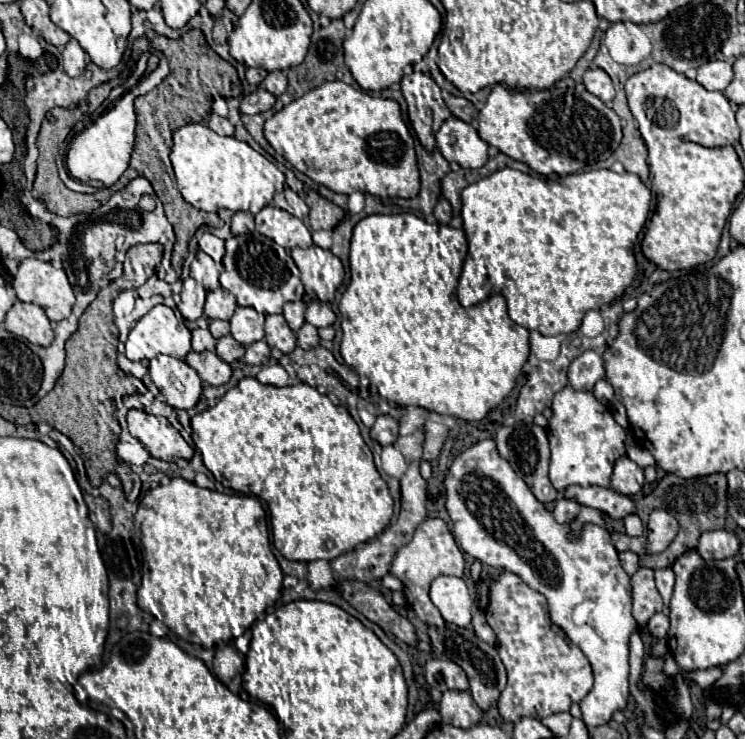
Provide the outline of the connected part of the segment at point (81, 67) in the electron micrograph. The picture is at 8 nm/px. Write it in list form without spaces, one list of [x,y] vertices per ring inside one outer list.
[[[71,39],[65,49],[63,49],[63,59],[65,59],[65,73],[69,77],[79,77],[85,73],[85,67],[89,63],[89,55],[83,51],[83,47]]]

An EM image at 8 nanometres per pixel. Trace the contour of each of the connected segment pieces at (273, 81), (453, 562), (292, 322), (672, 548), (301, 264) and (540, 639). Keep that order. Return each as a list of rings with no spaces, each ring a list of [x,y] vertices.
[[[271,71],[263,83],[261,83],[263,89],[267,89],[269,93],[273,93],[275,97],[279,97],[285,89],[287,89],[287,75],[283,71]]]
[[[427,519],[417,527],[413,539],[397,551],[393,565],[391,565],[391,573],[403,583],[403,595],[405,595],[411,611],[417,615],[417,619],[421,619],[427,625],[433,623],[436,627],[443,627],[445,621],[429,599],[429,587],[431,587],[431,581],[439,575],[461,577],[463,563],[465,563],[463,553],[455,545],[455,539],[453,539],[451,531],[447,529],[447,525],[441,519]]]
[[[303,301],[285,303],[285,307],[283,307],[283,315],[285,315],[285,319],[287,319],[287,323],[289,323],[289,327],[291,327],[293,331],[301,329],[301,325],[305,323],[303,313],[305,313],[305,303],[303,303]]]
[[[667,473],[647,497],[637,501],[637,515],[641,517],[643,525],[647,523],[647,517],[649,517],[649,513],[653,509],[663,509],[669,515],[673,515],[677,519],[677,523],[679,523],[679,533],[673,539],[673,543],[663,553],[659,553],[659,555],[647,555],[647,551],[645,551],[645,539],[647,537],[645,535],[629,537],[629,539],[615,539],[613,537],[613,545],[615,545],[615,549],[619,553],[621,551],[637,553],[639,559],[641,559],[641,565],[647,565],[651,569],[671,567],[679,555],[683,555],[685,551],[691,551],[691,549],[697,547],[699,535],[703,531],[723,529],[725,515],[727,515],[725,493],[727,493],[727,479],[725,479],[723,473],[713,473],[713,475],[705,475],[705,477],[695,477],[695,479],[681,479],[681,477],[673,475],[673,473]]]
[[[315,245],[309,249],[293,249],[291,257],[301,271],[305,293],[317,301],[333,301],[345,275],[341,261],[331,251]]]
[[[501,571],[497,577],[489,577],[487,579],[487,587],[489,587],[489,605],[485,609],[487,615],[487,623],[491,625],[491,629],[497,635],[497,651],[499,657],[507,669],[509,679],[513,677],[531,677],[535,683],[535,697],[499,697],[497,699],[497,709],[499,715],[505,721],[517,723],[521,717],[547,717],[553,713],[561,713],[561,711],[569,711],[569,707],[573,703],[579,703],[593,687],[593,673],[591,673],[591,665],[587,661],[587,657],[581,653],[579,647],[575,647],[567,635],[563,633],[563,629],[559,629],[557,625],[553,625],[553,621],[547,615],[547,601],[541,593],[533,591],[531,587],[527,587],[515,573],[509,571]]]

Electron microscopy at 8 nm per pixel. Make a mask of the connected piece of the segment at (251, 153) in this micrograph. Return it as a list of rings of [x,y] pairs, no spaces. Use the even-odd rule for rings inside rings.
[[[187,123],[173,133],[171,163],[175,169],[177,189],[183,199],[201,211],[217,211],[221,207],[259,213],[273,201],[273,195],[283,191],[285,175],[261,153],[235,137],[221,137],[203,123]]]

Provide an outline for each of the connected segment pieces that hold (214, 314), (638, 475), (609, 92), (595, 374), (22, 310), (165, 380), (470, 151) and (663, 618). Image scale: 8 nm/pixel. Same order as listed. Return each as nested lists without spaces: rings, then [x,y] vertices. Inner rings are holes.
[[[215,289],[215,291],[207,293],[205,317],[209,317],[209,319],[231,319],[235,307],[237,307],[237,301],[229,291]]]
[[[629,457],[617,459],[611,475],[611,489],[615,489],[621,495],[635,495],[641,491],[641,487],[643,487],[643,469]]]
[[[589,67],[587,69],[587,73],[583,75],[583,85],[587,87],[589,93],[599,97],[603,103],[613,101],[613,97],[615,97],[615,89],[613,89],[611,77],[599,67]]]
[[[585,351],[577,359],[573,359],[569,365],[569,371],[567,371],[569,385],[575,391],[591,391],[593,385],[603,377],[605,377],[603,359],[595,351]]]
[[[17,301],[7,313],[5,329],[11,331],[15,337],[27,339],[35,345],[47,347],[53,343],[51,321],[47,319],[45,311],[35,303]]]
[[[157,355],[151,359],[149,375],[173,409],[191,409],[201,397],[203,383],[183,359]]]
[[[457,117],[447,119],[435,133],[437,149],[451,163],[459,163],[463,169],[477,169],[487,163],[489,145],[479,137],[471,123]]]
[[[655,613],[647,623],[647,631],[657,639],[665,637],[667,629],[669,629],[669,617],[665,613]]]

